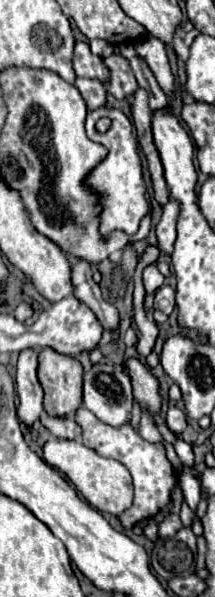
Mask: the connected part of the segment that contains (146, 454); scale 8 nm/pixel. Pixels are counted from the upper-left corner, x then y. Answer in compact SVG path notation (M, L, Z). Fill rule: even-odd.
M79 408L73 416L81 428L83 428L83 444L93 448L97 454L105 456L105 458L113 458L119 460L133 476L133 486L135 486L135 500L133 506L129 510L125 510L119 520L125 528L135 526L135 522L143 520L143 518L151 518L155 512L159 512L159 508L163 508L169 498L171 498L171 490L175 486L175 478L177 472L173 470L173 466L169 464L167 456L165 456L165 448L163 444L151 444L145 442L131 424L125 424L123 428L111 428L107 424L103 424L99 418L95 418L87 408Z

